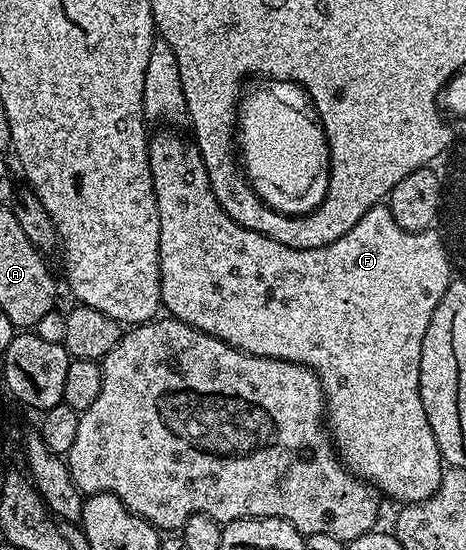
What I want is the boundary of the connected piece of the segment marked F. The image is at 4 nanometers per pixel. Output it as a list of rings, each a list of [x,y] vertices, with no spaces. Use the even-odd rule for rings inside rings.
[[[160,133],[157,137],[155,134],[148,143],[150,175],[160,220],[160,304],[166,310],[167,316],[177,317],[182,323],[193,325],[203,333],[214,335],[230,347],[241,349],[243,353],[259,357],[277,357],[313,369],[318,375],[320,386],[324,388],[326,424],[344,466],[363,481],[367,481],[369,485],[376,486],[385,498],[393,497],[394,500],[400,501],[399,503],[430,499],[430,495],[434,495],[434,491],[438,491],[442,483],[446,466],[440,457],[434,431],[430,431],[430,419],[426,419],[426,411],[422,411],[420,364],[422,339],[426,339],[428,313],[434,311],[434,307],[438,307],[442,295],[446,295],[446,287],[449,283],[446,269],[441,265],[440,241],[436,241],[432,233],[424,233],[424,237],[408,237],[408,233],[403,233],[402,227],[394,223],[394,215],[384,203],[370,207],[370,211],[366,211],[366,215],[362,215],[362,219],[358,219],[358,223],[354,223],[354,227],[350,227],[350,231],[346,231],[342,239],[334,239],[334,243],[326,247],[295,249],[271,241],[258,231],[234,223],[234,219],[226,215],[222,203],[218,203],[210,187],[210,175],[206,171],[198,147],[187,136],[184,137],[175,137],[172,133]]]

